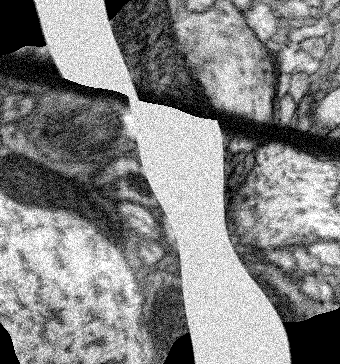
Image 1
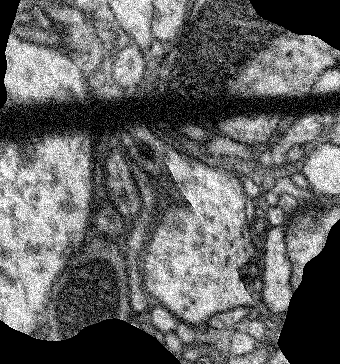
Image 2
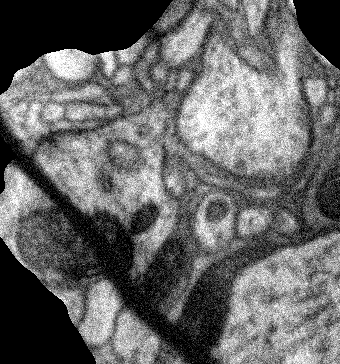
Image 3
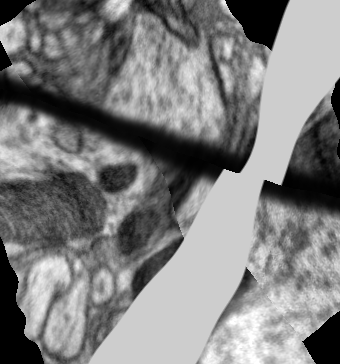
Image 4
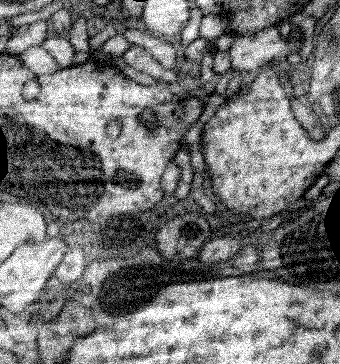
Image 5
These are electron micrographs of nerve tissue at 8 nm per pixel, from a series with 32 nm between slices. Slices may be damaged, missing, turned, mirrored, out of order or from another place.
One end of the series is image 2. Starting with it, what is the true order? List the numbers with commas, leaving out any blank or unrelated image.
2, 4, 5, 3, 1

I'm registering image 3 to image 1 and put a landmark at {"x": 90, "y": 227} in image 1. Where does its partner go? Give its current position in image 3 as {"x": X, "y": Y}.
{"x": 257, "y": 263}

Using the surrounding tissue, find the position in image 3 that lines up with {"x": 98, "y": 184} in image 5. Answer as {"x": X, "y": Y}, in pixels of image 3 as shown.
{"x": 123, "y": 248}

